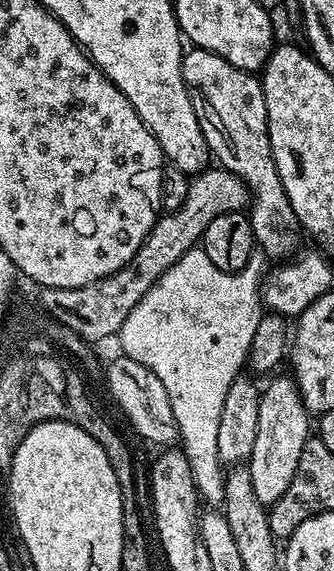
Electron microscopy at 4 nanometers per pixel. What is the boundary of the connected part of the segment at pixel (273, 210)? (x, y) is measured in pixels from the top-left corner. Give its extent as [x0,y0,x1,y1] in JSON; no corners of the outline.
[182,48,302,259]

